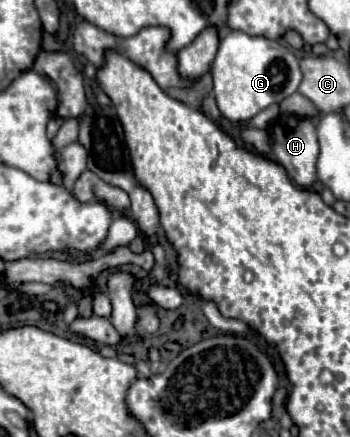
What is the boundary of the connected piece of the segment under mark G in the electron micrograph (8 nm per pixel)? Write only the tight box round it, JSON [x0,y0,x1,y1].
[212,30,302,122]

